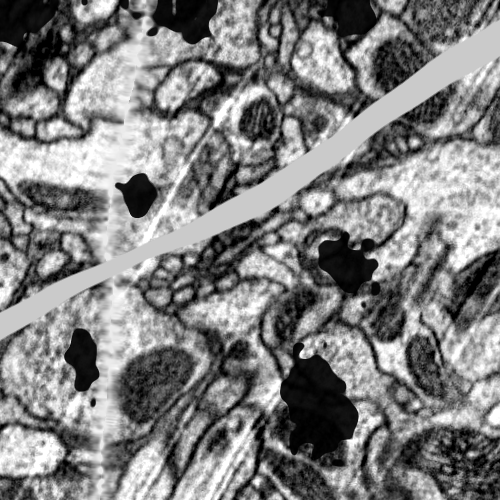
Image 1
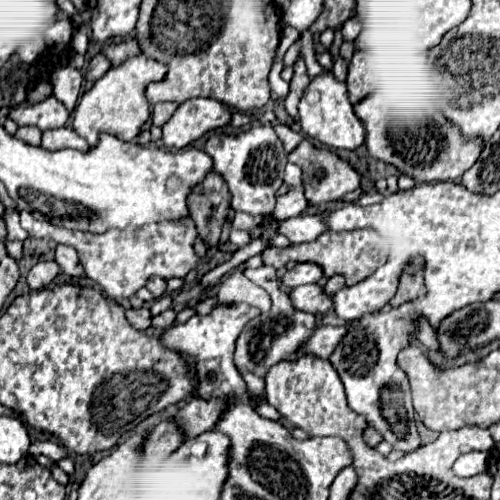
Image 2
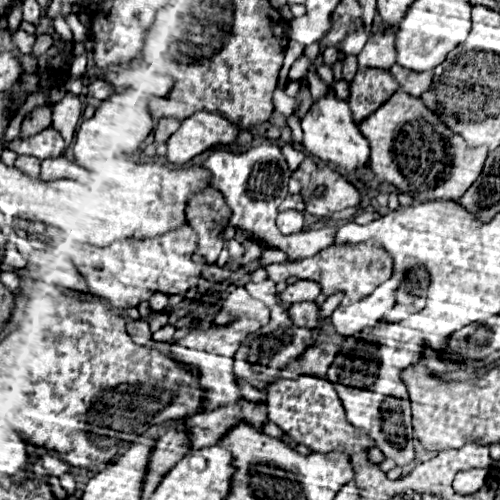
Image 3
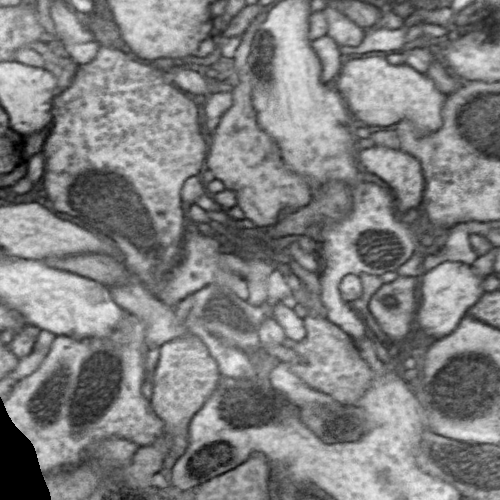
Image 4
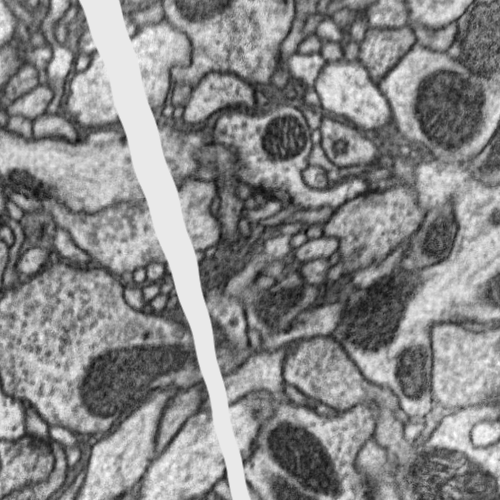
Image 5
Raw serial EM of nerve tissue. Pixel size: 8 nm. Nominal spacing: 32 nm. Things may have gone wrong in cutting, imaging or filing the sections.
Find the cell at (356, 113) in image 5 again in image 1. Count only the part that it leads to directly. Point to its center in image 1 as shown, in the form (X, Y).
(317, 59)

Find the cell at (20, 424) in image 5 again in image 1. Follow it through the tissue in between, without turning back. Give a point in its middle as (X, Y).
(19, 453)

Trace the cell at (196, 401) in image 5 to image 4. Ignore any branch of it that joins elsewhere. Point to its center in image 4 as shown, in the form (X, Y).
(109, 272)

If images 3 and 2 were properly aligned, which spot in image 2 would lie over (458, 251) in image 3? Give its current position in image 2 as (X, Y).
(456, 234)

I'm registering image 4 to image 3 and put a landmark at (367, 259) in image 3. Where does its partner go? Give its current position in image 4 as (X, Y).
(348, 373)

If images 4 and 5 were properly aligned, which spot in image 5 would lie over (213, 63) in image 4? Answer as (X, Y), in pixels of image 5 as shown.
(23, 232)

